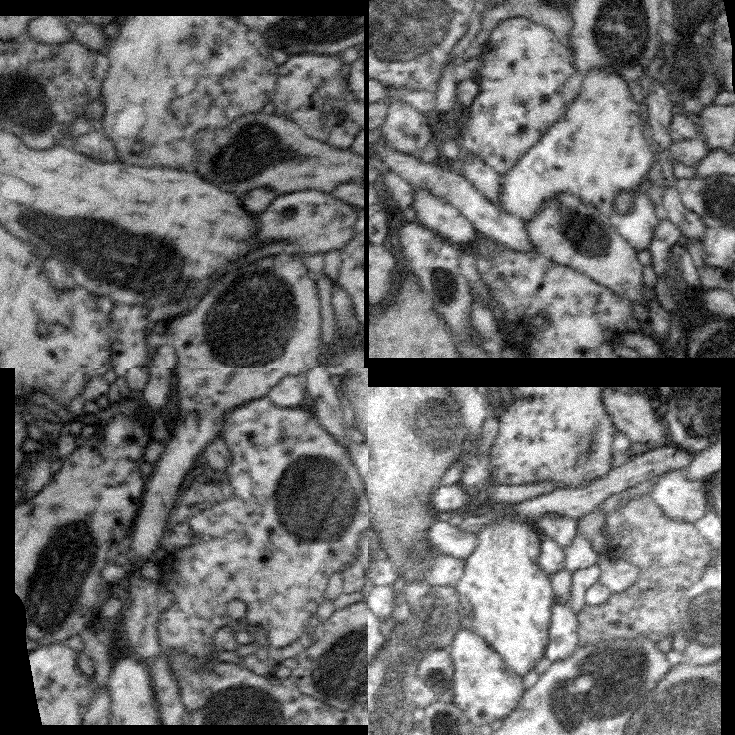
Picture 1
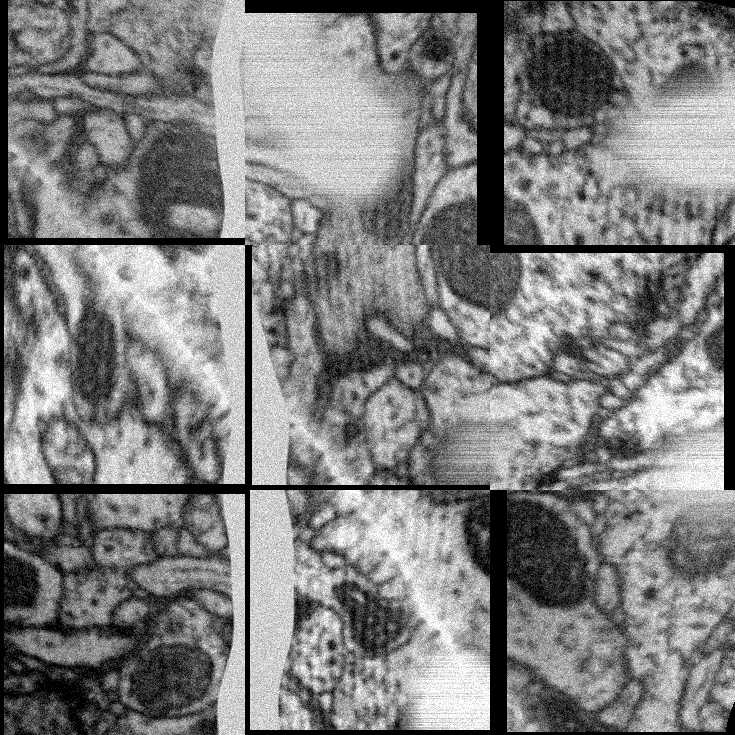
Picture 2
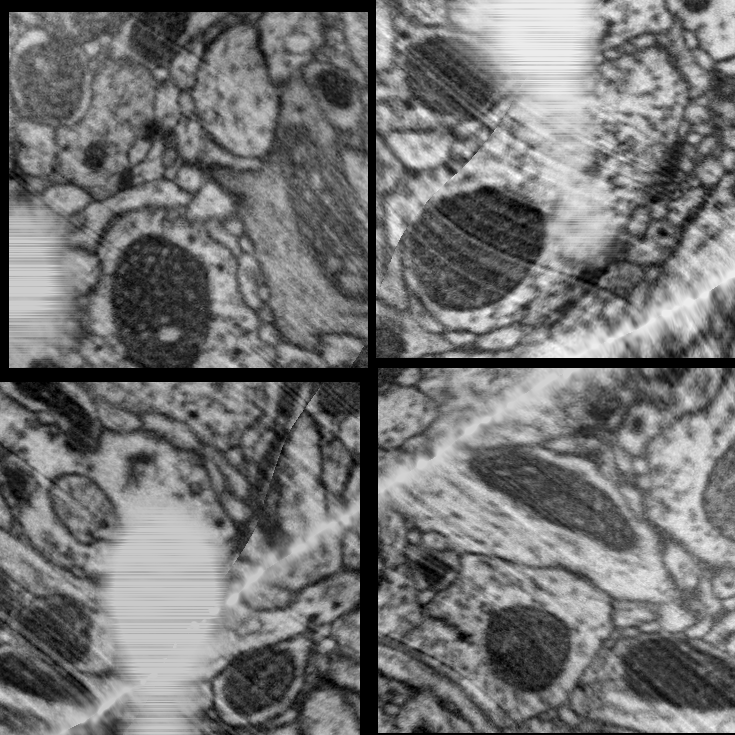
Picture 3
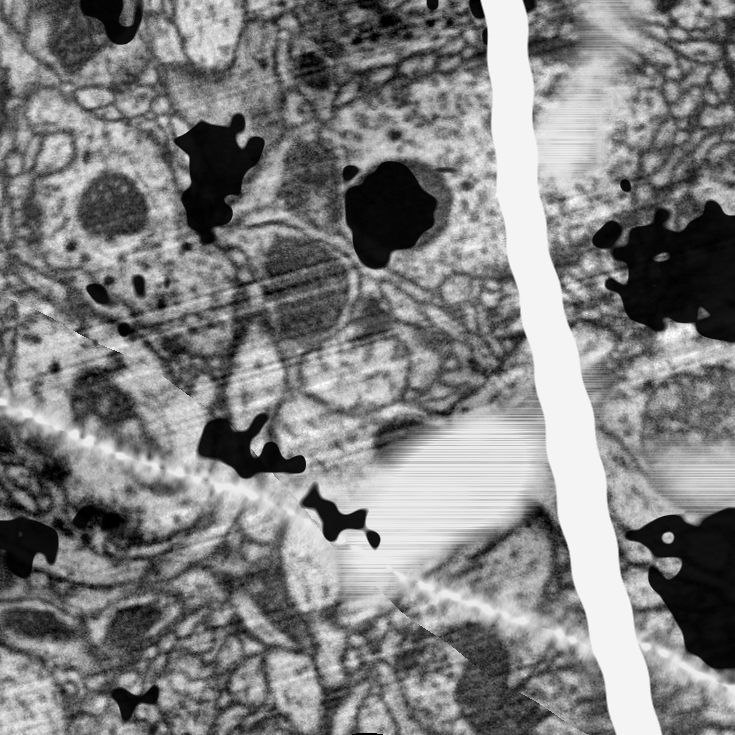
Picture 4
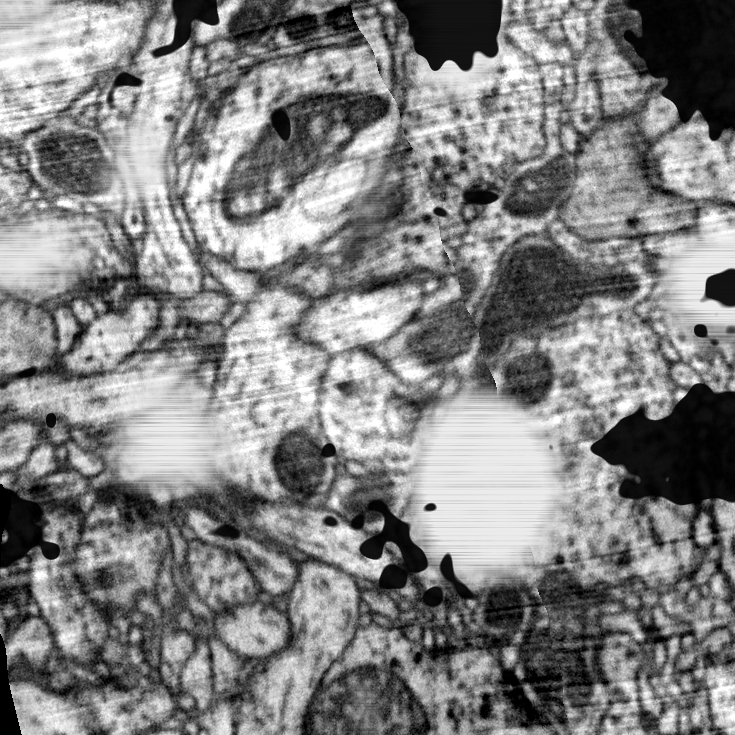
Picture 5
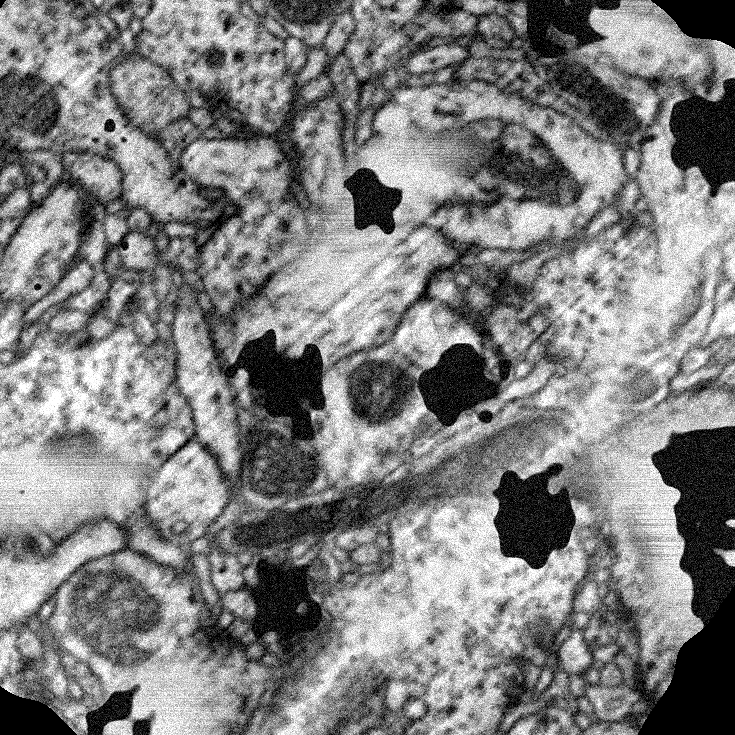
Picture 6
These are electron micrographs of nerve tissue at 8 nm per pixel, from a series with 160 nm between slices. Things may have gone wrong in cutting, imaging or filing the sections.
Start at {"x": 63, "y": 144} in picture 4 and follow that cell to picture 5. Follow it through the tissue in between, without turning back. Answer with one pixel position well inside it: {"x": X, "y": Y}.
{"x": 537, "y": 46}

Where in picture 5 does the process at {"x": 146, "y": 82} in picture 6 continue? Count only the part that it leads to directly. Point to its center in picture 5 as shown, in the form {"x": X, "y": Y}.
{"x": 9, "y": 339}

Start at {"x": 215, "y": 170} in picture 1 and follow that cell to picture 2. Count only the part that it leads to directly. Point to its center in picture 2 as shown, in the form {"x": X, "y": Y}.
{"x": 368, "y": 626}

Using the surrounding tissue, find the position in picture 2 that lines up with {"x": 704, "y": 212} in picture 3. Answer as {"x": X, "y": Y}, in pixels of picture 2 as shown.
{"x": 684, "y": 357}

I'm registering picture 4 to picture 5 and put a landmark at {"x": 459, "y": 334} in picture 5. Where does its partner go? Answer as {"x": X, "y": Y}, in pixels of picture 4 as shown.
{"x": 302, "y": 259}

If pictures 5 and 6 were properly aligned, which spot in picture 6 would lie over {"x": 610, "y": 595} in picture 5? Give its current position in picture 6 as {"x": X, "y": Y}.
{"x": 377, "y": 719}

